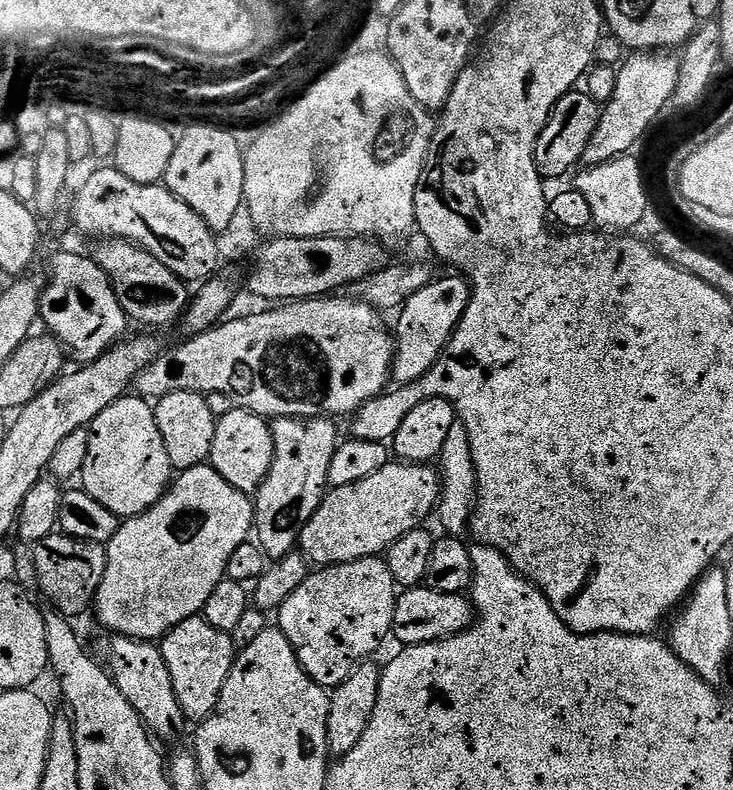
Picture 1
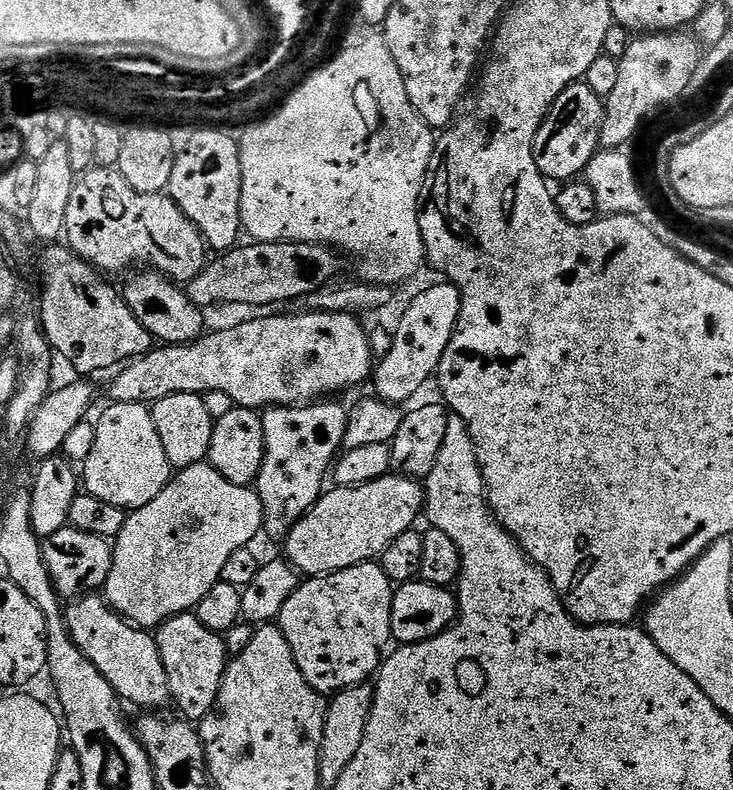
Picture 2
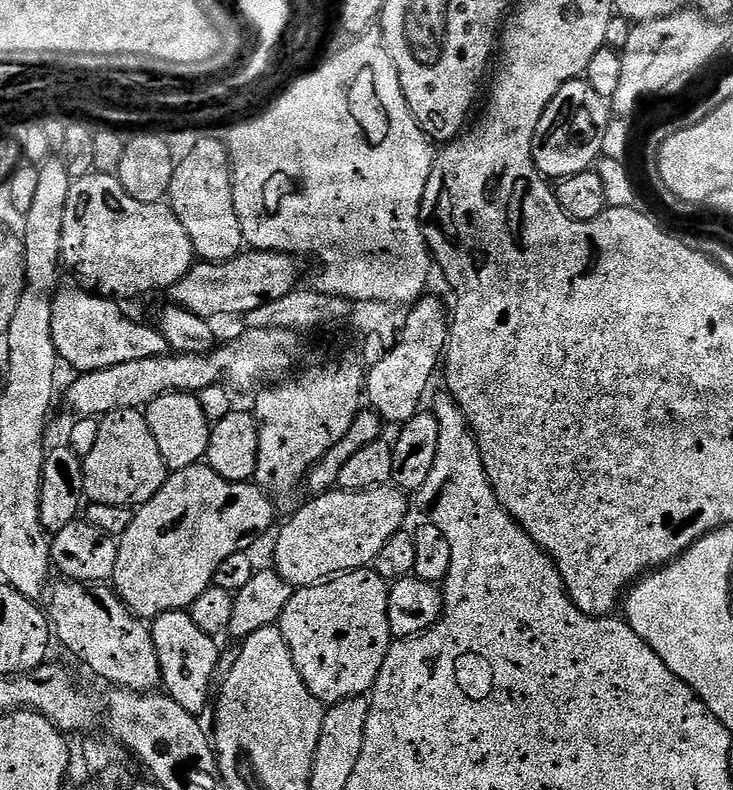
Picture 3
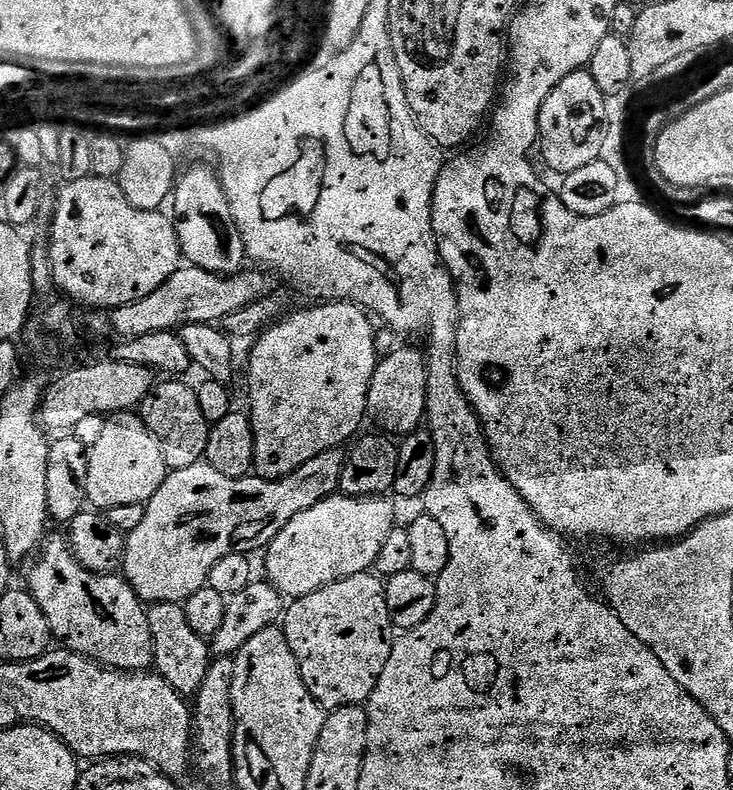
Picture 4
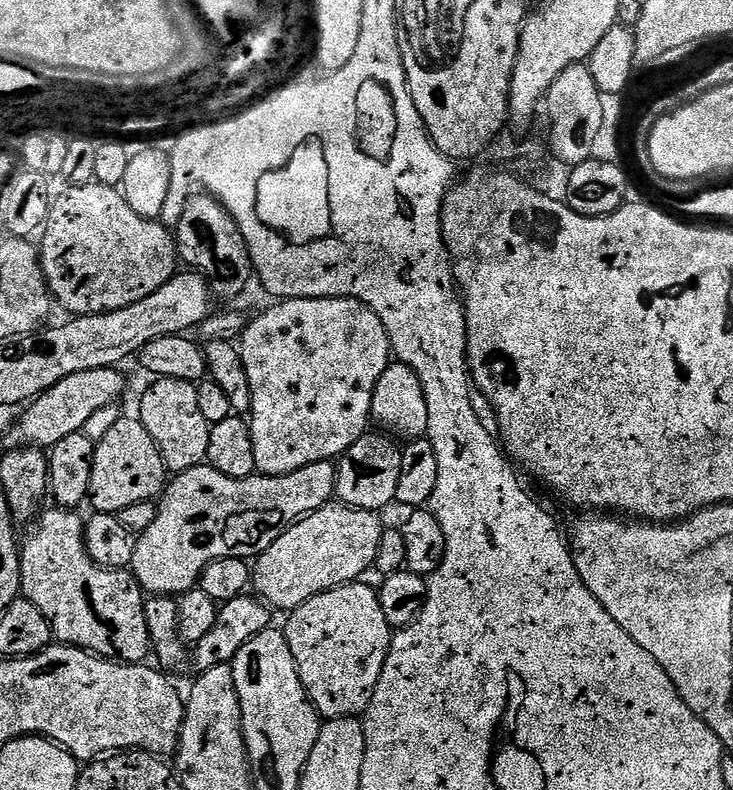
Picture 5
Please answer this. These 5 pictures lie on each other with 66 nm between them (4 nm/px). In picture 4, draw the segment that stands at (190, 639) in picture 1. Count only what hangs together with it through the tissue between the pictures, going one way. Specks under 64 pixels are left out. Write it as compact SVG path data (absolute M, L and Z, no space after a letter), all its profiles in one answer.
M153 604L147 609L148 621L150 622L150 634L152 635L152 658L155 671L166 683L185 698L195 697L196 691L202 686L202 678L206 678L208 667L213 662L210 644L207 639L194 634L190 622L184 613L183 604Z

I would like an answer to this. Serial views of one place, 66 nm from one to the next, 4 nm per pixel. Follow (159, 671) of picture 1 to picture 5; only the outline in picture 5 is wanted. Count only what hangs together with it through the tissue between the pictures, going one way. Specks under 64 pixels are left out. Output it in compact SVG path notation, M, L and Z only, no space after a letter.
M63 506L45 507L39 513L38 519L35 521L32 533L28 536L28 541L23 541L22 551L20 554L20 591L23 599L34 602L34 606L38 606L38 610L42 610L42 614L46 618L48 625L52 627L52 635L59 643L71 644L74 648L81 648L87 652L92 652L95 656L105 656L108 660L118 660L121 664L143 664L149 659L150 645L152 639L148 633L146 626L146 610L144 609L144 601L146 593L141 588L140 583L136 581L136 577L132 575L131 571L122 568L103 568L95 564L90 558L90 554L86 550L86 542L84 541L84 525L86 523L85 517L76 510L69 510Z

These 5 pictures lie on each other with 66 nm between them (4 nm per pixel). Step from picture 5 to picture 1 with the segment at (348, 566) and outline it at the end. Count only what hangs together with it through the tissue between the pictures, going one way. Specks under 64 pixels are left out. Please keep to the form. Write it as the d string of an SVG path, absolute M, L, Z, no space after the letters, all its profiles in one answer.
M389 462L374 474L362 478L345 488L332 488L324 497L322 506L314 510L314 518L306 522L300 535L299 551L308 557L316 566L329 564L345 564L361 560L367 556L380 556L387 553L391 544L398 542L402 534L410 534L410 530L421 527L428 515L437 511L440 502L440 485L442 476L435 467L427 464L406 464Z

